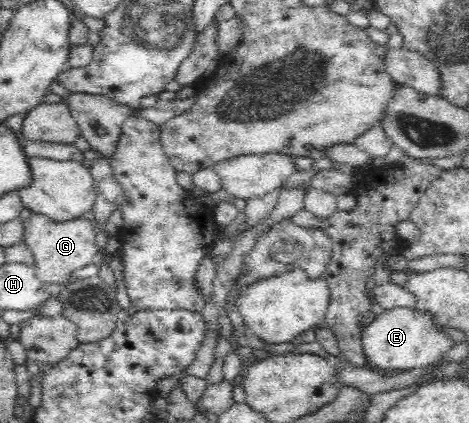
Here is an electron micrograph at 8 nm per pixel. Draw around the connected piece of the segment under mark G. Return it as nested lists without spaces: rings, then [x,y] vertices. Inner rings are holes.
[[[33,213],[23,223],[23,242],[32,251],[36,274],[44,283],[63,286],[74,270],[88,266],[99,253],[99,247],[96,245],[96,227],[88,216],[74,218],[68,222],[56,222],[45,215]]]

